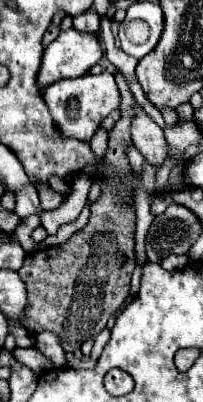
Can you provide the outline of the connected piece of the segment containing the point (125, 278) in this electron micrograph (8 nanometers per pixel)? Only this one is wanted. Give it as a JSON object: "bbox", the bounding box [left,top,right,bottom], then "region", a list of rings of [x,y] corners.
{"bbox":[18,186,136,352],"region":[[[102,186],[100,198],[90,206],[88,224],[82,230],[78,230],[68,242],[28,254],[24,266],[18,270],[28,290],[28,304],[24,308],[26,330],[32,336],[36,332],[46,332],[46,330],[54,332],[60,338],[64,352],[76,352],[86,340],[98,336],[106,328],[108,318],[122,306],[130,290],[130,276],[134,270],[134,256],[136,256],[134,252],[136,216],[134,212],[126,212],[126,214],[118,212],[111,191],[110,186]]]}

